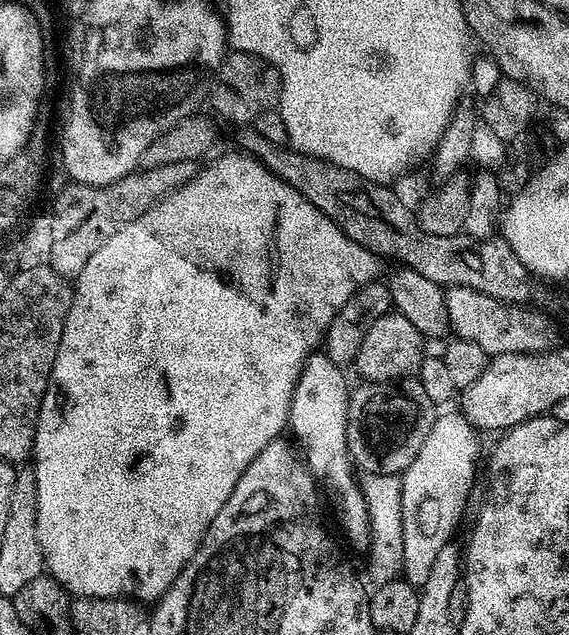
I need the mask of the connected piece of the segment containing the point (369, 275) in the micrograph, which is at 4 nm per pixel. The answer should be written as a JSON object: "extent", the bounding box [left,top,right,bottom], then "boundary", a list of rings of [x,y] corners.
{"extent":[34,150,381,602],"boundary":[[[243,150],[228,152],[225,156],[217,158],[213,164],[208,164],[200,173],[193,175],[191,179],[180,185],[176,191],[165,196],[159,204],[156,204],[149,212],[142,214],[134,222],[125,224],[98,250],[94,250],[90,262],[82,266],[82,274],[75,277],[74,287],[72,288],[72,305],[70,314],[66,318],[66,326],[62,330],[62,342],[58,346],[58,354],[54,358],[52,367],[52,377],[48,379],[48,389],[44,395],[44,401],[40,407],[40,417],[36,427],[36,442],[34,445],[34,471],[36,473],[36,485],[38,486],[38,542],[44,551],[44,563],[47,571],[51,573],[55,580],[60,584],[65,592],[76,598],[91,598],[94,600],[114,600],[117,598],[131,598],[133,601],[152,600],[159,602],[167,594],[168,588],[178,578],[178,574],[183,570],[190,558],[200,548],[205,534],[208,532],[210,522],[226,506],[226,498],[234,494],[234,486],[238,486],[238,478],[258,458],[258,454],[269,444],[270,441],[277,439],[281,435],[280,431],[289,427],[288,415],[292,405],[292,395],[296,389],[296,383],[300,377],[300,371],[304,368],[304,363],[308,357],[313,355],[323,345],[324,335],[328,332],[330,322],[334,322],[334,314],[350,302],[350,298],[360,288],[365,288],[367,284],[373,283],[380,272],[381,261],[371,250],[364,248],[356,241],[352,241],[326,214],[320,212],[296,192],[286,182],[280,180],[264,164],[252,155],[248,155]]]}

